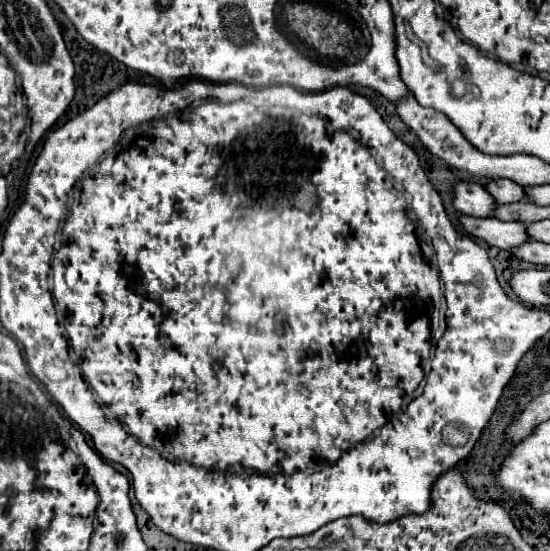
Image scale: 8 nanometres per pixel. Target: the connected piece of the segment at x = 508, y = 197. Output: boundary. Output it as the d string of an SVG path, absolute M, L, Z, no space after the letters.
M496 179L496 181L490 181L486 185L486 189L492 193L492 197L500 203L500 205L506 205L506 203L518 203L522 199L526 199L526 189L510 179Z

